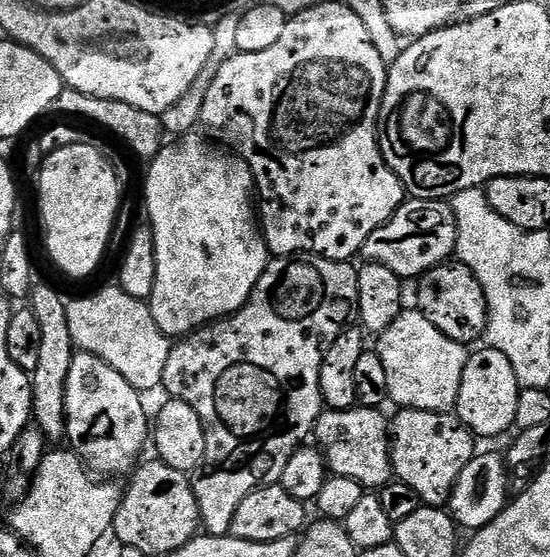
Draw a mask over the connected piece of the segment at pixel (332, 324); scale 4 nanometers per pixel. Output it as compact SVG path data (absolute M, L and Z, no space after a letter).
M298 254L288 258L270 259L265 272L259 278L259 282L253 287L253 292L249 295L249 301L235 313L232 313L216 323L210 322L192 332L188 336L178 339L172 345L170 356L167 358L166 370L163 372L162 385L164 390L169 391L168 395L175 400L187 402L195 414L203 422L205 431L205 463L192 473L193 493L199 506L201 515L201 528L211 536L227 536L231 533L231 522L235 522L235 510L239 510L239 502L247 498L260 488L266 488L272 484L280 484L283 478L283 470L287 470L287 462L296 454L297 449L306 443L305 440L314 435L317 420L323 411L323 401L321 399L321 387L319 386L319 370L323 370L323 358L327 350L331 350L331 342L339 338L339 334L344 332L349 319L354 319L357 307L359 306L359 282L357 281L358 269L352 263L339 260L328 260L322 256L310 256L308 254Z

